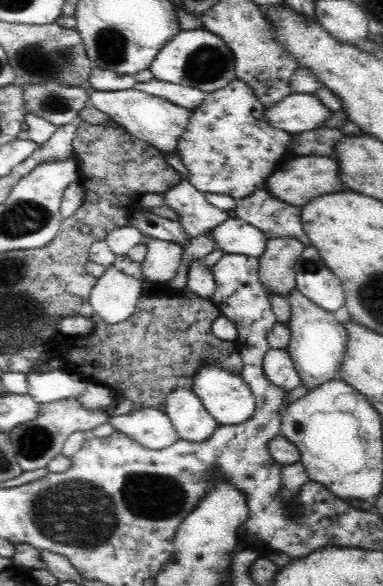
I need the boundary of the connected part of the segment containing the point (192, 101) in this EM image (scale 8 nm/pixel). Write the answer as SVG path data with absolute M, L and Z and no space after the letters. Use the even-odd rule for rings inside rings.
M152 79L150 82L137 82L133 88L149 96L164 98L168 102L190 111L194 111L200 106L206 96L199 89L156 79Z

